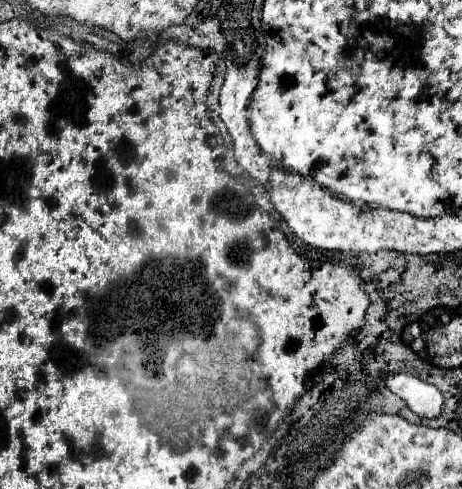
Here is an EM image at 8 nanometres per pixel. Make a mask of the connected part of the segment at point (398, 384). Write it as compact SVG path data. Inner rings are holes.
M398 372L398 374L384 374L384 384L398 396L402 398L412 412L416 412L422 418L436 418L442 412L444 396L442 392L416 378L414 374L408 372Z

